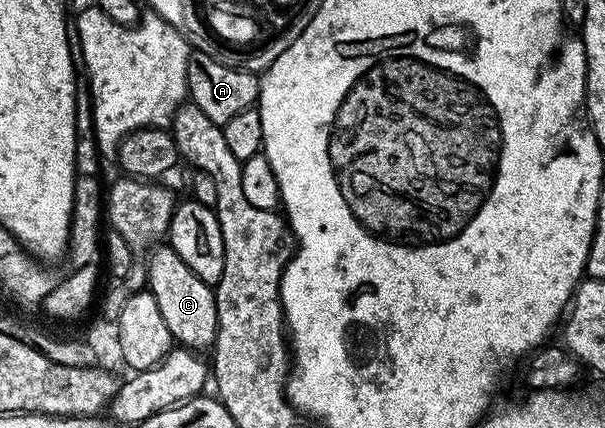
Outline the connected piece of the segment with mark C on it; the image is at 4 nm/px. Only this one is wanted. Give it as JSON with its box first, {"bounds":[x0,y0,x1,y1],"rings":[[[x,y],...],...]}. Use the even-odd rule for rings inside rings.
{"bounds":[147,244,217,352],"rings":[[[163,244],[150,251],[147,262],[147,286],[157,300],[157,308],[161,308],[161,317],[164,318],[172,339],[180,347],[196,352],[203,352],[206,346],[207,349],[214,347],[217,336],[215,291],[205,284],[205,280],[195,275],[193,268],[189,268],[189,264],[185,264],[185,260],[177,256],[171,245]]]}

